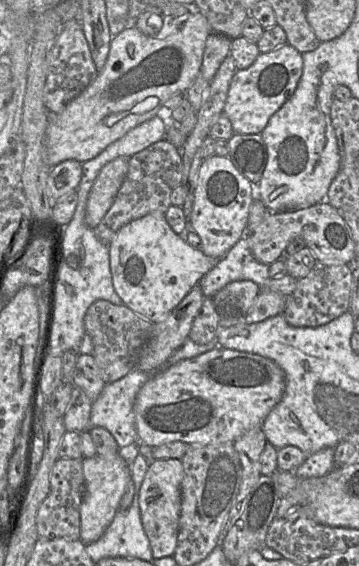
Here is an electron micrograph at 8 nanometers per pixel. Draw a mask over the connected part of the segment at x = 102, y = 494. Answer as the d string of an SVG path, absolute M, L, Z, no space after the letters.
M99 455L83 457L82 466L85 491L80 505L80 539L87 544L98 540L111 524L132 478L130 466L119 455L114 458L103 458Z

